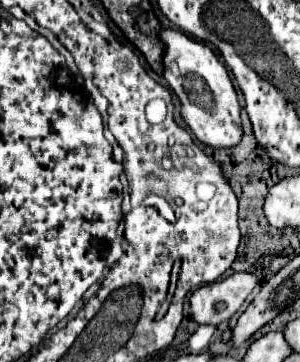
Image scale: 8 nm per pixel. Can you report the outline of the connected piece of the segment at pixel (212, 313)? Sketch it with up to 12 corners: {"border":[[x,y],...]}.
{"border":[[251,272],[201,286],[189,298],[199,324],[229,320],[257,286]]}

